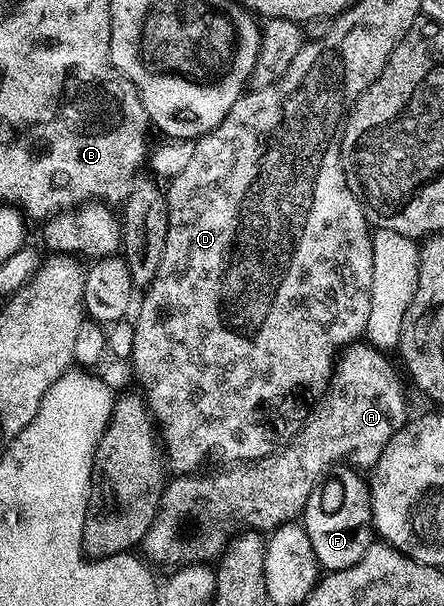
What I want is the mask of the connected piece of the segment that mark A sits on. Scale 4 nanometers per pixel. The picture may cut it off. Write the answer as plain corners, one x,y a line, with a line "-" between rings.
357,340
353,342
351,346
343,347
338,357
335,359
332,368
332,376
328,380
328,385
324,387
322,393
319,395
318,401
311,407
308,419
304,421
303,430
301,430
300,433
288,443
288,445
280,447
280,449
275,450
273,454
267,454
264,458
254,458
250,462
241,462
233,465
231,468
225,469
228,470
225,474
216,474
213,478
196,478
200,476
173,477
171,481
165,485
164,495
160,501
160,507
154,516
154,524
150,524
150,528
144,537
142,551
144,550
145,555
143,554
143,557
147,559
149,563
165,562
165,564
168,565
168,568
176,568
181,564
215,563
217,559
220,558
221,554
227,549
228,543
236,530
234,529
236,522
240,525
240,528
243,528
245,531
271,532
277,530
279,526
285,526
287,522
297,521
297,519
299,519
301,515
309,509
308,501
310,501
310,503
313,501
314,495
317,493
320,484
324,482
324,480
327,479
341,464
347,463
349,467
355,468
360,472
371,471
372,467
375,466
376,461
378,461
382,456
386,444
391,442
392,438
396,435
396,431
401,430
405,422
409,421
410,418
410,414
408,414
408,402
404,399
404,386
400,383
401,371
399,369
396,371
395,368
392,367
392,362
388,357
389,355
385,353
385,351
377,349
375,346
364,340

